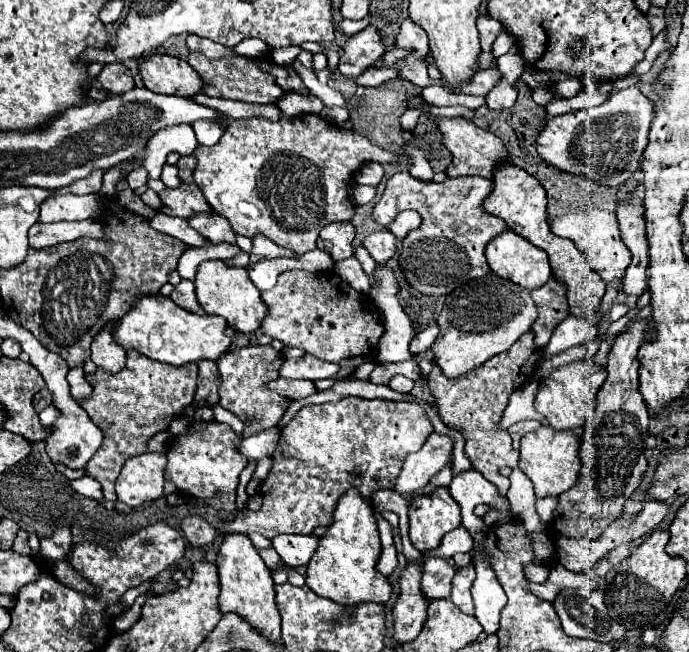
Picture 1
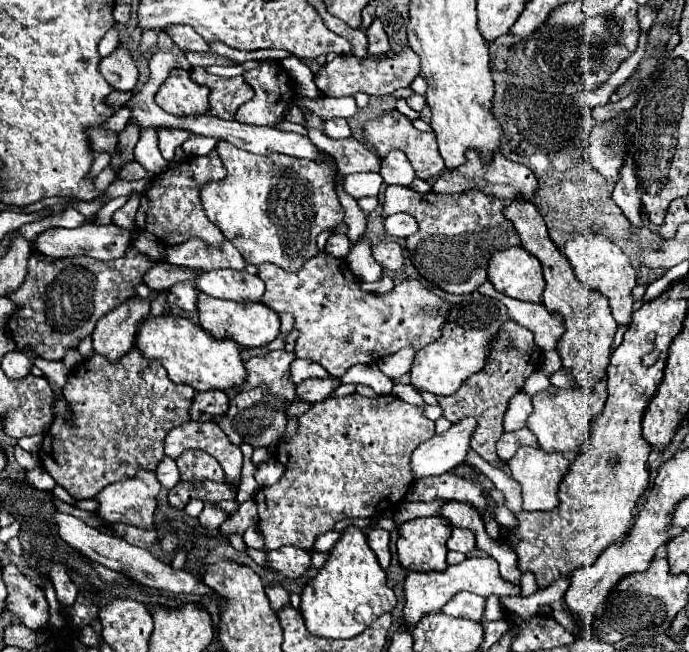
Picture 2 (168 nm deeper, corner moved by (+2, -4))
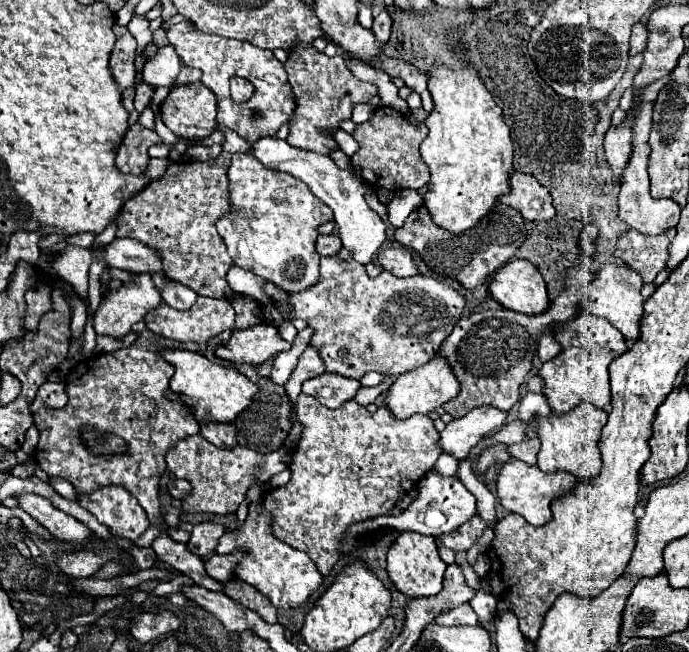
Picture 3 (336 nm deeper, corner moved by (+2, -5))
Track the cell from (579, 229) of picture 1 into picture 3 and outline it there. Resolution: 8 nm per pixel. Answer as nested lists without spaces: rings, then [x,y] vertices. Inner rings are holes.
[[[602,265],[598,271],[598,279],[590,283],[588,287],[588,297],[586,297],[586,309],[594,313],[596,317],[602,317],[624,335],[626,341],[638,339],[640,337],[640,321],[644,315],[644,297],[640,293],[642,289],[642,277],[634,271],[630,271],[624,265]]]

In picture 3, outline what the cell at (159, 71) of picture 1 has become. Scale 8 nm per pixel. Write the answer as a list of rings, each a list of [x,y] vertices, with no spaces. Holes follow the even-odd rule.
[[[202,83],[172,87],[162,103],[162,121],[176,137],[198,143],[216,131],[216,103],[216,95]]]

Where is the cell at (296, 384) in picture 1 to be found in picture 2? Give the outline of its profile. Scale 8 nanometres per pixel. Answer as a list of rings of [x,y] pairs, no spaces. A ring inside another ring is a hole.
[[[326,378],[326,380],[306,380],[302,384],[298,384],[296,388],[296,396],[304,402],[322,402],[326,400],[326,396],[330,396],[330,392],[338,386],[336,378]]]

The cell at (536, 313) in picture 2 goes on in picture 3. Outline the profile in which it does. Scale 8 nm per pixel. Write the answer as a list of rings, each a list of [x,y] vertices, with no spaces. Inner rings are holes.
[[[542,335],[542,339],[538,341],[538,359],[540,359],[542,363],[556,359],[556,357],[560,355],[560,351],[562,351],[562,347],[560,347],[560,343],[554,339],[554,335]]]

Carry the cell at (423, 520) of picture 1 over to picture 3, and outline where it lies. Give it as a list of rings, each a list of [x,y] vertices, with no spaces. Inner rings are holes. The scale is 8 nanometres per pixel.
[[[402,533],[388,551],[388,577],[400,593],[404,593],[410,599],[420,597],[432,597],[442,591],[442,575],[444,575],[446,563],[442,563],[438,555],[438,547],[434,543],[434,537],[428,535],[414,535],[414,533]]]

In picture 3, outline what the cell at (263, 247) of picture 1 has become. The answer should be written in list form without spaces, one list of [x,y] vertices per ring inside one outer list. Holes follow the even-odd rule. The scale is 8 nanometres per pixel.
[[[340,249],[338,255],[320,259],[320,283],[310,287],[310,291],[290,295],[290,303],[292,319],[304,319],[314,329],[310,345],[318,347],[326,371],[362,379],[370,371],[398,377],[426,365],[462,317],[466,299],[454,287],[434,277],[416,275],[410,279],[400,279],[382,271],[378,277],[370,279],[364,267],[352,259],[352,253],[348,249]]]

